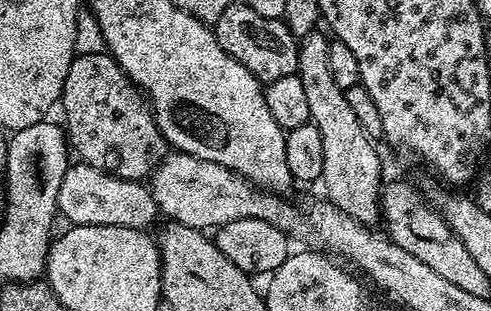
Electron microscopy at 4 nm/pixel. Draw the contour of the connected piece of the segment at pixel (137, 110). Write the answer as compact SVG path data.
M103 51L96 54L77 54L77 56L75 56L73 63L68 67L68 75L64 79L64 87L62 88L62 96L60 98L60 110L61 109L63 115L66 116L66 121L64 120L64 128L71 150L73 150L77 156L79 153L79 155L82 156L79 158L81 158L85 164L96 167L100 171L111 173L120 179L145 182L168 156L166 140L162 137L162 132L158 129L158 120L154 117L154 110L151 109L149 100L144 96L142 90L132 83L130 76L115 63L109 52Z

